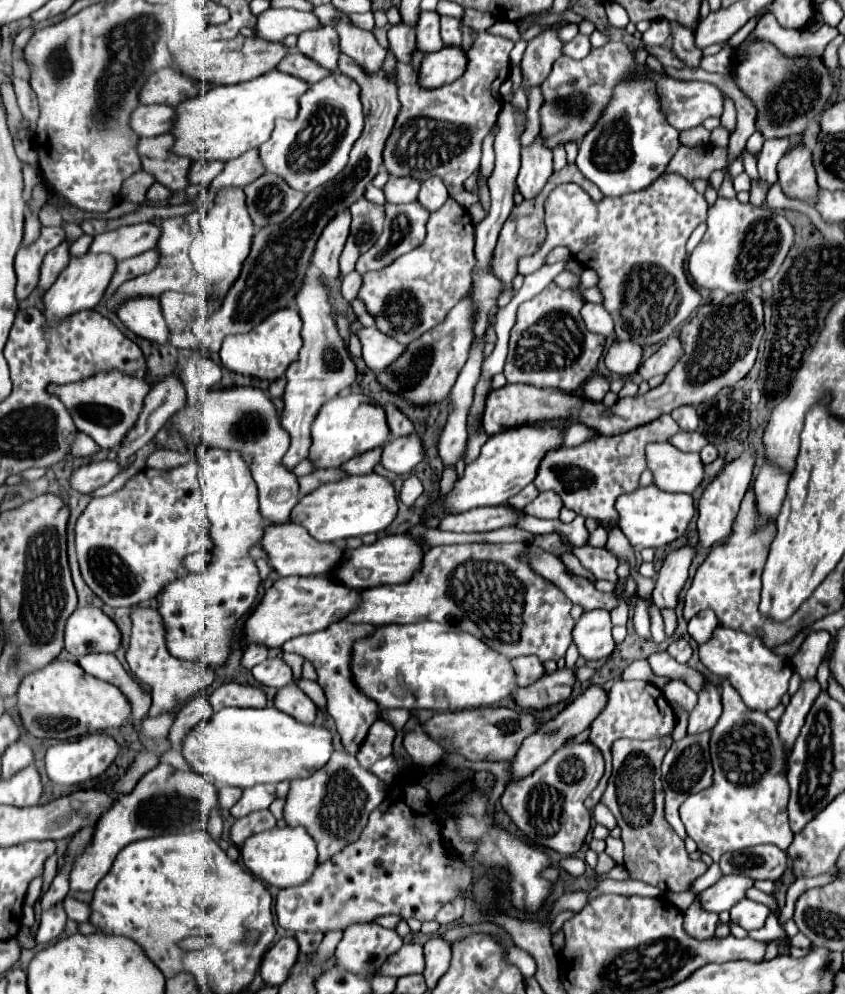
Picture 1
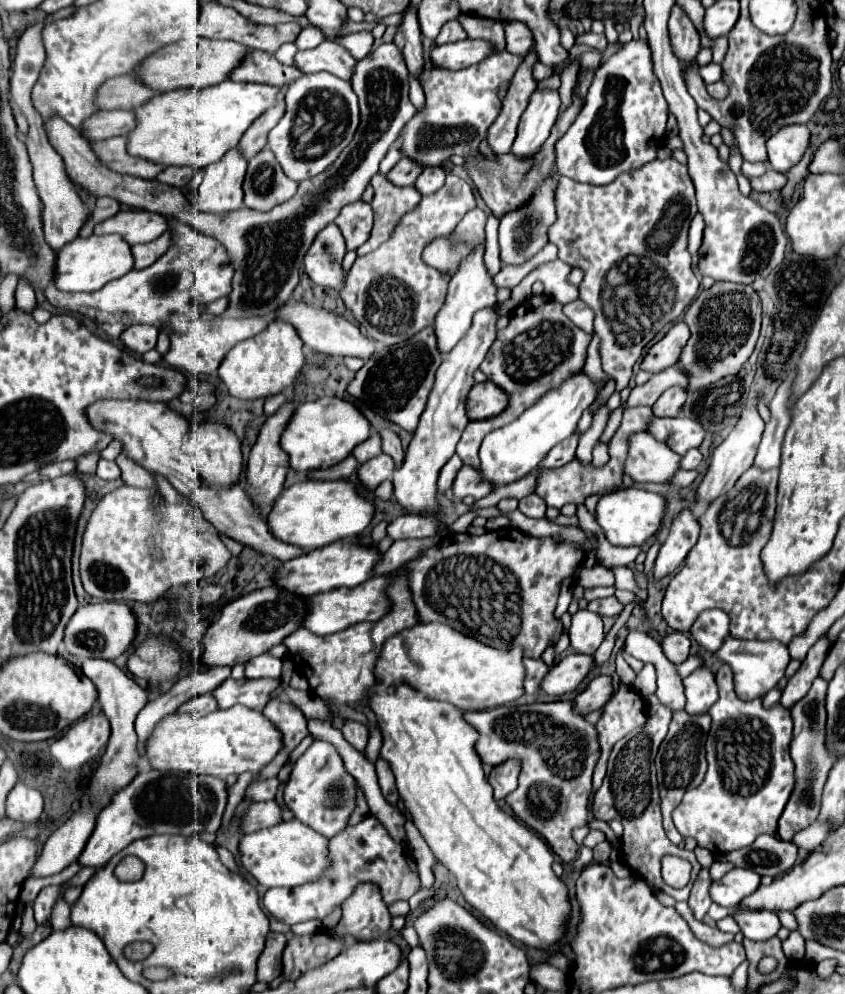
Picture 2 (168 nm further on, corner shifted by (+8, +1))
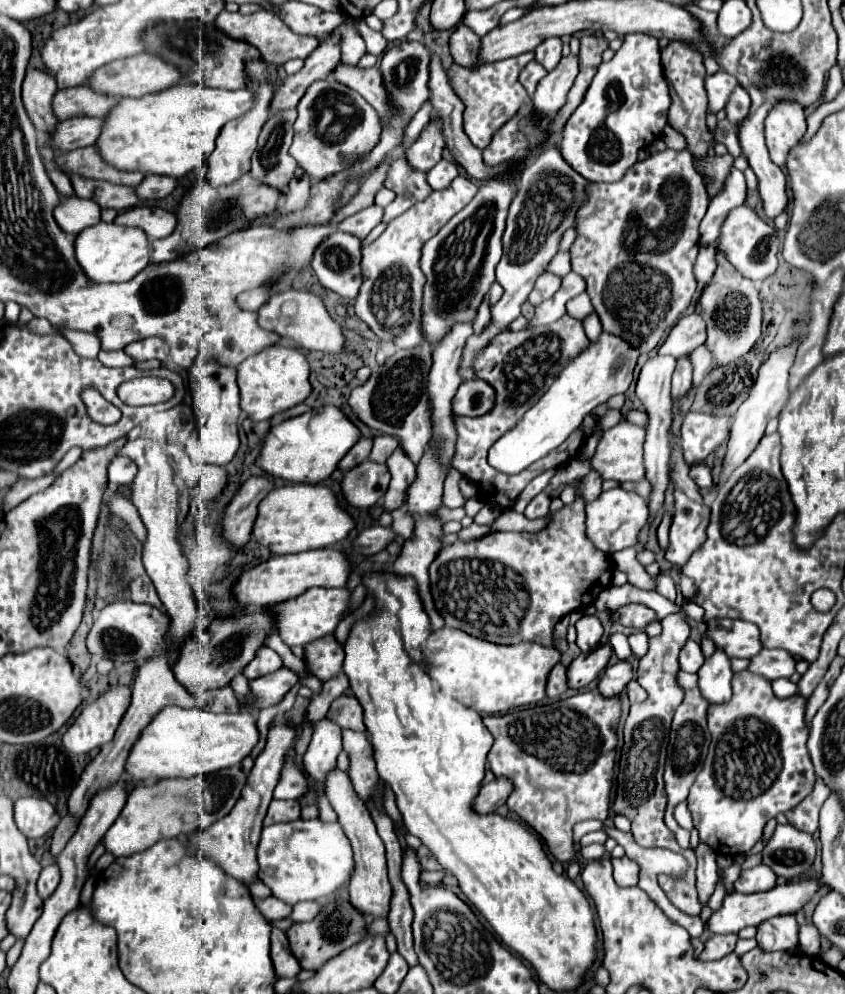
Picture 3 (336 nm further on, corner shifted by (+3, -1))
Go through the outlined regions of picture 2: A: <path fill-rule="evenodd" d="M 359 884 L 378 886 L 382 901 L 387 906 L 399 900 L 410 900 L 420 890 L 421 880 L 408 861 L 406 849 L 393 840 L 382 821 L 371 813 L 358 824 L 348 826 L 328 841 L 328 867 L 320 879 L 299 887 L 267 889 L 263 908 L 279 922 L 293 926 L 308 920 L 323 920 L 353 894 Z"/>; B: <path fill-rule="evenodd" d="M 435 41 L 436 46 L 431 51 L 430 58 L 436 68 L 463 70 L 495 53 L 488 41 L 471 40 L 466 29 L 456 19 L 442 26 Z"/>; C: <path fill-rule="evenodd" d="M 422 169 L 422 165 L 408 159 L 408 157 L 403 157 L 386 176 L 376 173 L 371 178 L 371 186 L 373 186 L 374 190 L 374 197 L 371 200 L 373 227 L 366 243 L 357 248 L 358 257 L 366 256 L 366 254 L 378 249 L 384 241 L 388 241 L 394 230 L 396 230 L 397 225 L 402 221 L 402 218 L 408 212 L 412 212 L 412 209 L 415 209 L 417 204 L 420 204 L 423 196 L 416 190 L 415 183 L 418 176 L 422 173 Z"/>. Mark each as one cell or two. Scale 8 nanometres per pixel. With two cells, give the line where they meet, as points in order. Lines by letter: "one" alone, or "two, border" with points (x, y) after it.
A: one
B: two, border (468, 38), (452, 41), (436, 45)
C: two, border (385, 176), (397, 186), (414, 186)

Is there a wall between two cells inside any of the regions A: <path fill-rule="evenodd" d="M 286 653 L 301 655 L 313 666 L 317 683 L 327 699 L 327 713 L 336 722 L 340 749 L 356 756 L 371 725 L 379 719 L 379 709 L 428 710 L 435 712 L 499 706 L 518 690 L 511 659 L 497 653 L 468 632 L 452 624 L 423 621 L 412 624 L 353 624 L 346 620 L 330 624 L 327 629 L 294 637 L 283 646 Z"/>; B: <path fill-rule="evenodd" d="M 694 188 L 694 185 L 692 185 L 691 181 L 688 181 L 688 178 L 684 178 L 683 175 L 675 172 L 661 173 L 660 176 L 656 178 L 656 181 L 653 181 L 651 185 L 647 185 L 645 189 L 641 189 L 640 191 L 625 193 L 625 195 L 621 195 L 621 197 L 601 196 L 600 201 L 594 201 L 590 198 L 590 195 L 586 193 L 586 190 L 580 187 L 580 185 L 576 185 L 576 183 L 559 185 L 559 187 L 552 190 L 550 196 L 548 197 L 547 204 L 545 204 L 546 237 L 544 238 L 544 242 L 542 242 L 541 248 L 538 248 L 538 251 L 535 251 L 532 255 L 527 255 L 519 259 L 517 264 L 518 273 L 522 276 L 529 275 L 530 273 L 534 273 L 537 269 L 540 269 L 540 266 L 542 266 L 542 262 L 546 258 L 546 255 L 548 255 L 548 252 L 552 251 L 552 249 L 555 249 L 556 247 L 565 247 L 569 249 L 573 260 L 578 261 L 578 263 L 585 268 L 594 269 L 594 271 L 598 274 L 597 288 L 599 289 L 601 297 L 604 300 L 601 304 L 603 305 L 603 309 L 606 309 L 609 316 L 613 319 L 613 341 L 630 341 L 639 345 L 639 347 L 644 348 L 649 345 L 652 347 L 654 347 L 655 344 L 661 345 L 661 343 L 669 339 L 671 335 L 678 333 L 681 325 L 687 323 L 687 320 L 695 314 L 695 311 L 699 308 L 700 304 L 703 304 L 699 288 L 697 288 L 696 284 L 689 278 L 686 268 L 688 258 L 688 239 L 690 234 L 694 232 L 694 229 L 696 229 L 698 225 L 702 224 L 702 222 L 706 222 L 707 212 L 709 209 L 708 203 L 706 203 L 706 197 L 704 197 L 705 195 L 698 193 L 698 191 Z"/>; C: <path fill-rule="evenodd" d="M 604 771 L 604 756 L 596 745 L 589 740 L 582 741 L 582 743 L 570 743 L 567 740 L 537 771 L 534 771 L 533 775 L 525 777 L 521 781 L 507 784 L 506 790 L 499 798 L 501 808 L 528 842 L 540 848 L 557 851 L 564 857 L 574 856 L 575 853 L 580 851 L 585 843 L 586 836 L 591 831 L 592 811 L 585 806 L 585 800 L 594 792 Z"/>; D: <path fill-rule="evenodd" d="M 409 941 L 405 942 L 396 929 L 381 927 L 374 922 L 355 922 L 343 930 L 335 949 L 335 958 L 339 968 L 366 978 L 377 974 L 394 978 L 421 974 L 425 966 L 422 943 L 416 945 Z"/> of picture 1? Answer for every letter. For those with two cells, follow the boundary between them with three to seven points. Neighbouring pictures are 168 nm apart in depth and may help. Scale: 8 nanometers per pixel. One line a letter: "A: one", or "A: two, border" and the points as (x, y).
A: two, border (377, 626), (370, 635), (360, 638), (352, 646), (350, 669), (357, 687), (380, 708)
B: one
C: one
D: two, border (404, 941), (381, 965), (378, 970), (379, 973)

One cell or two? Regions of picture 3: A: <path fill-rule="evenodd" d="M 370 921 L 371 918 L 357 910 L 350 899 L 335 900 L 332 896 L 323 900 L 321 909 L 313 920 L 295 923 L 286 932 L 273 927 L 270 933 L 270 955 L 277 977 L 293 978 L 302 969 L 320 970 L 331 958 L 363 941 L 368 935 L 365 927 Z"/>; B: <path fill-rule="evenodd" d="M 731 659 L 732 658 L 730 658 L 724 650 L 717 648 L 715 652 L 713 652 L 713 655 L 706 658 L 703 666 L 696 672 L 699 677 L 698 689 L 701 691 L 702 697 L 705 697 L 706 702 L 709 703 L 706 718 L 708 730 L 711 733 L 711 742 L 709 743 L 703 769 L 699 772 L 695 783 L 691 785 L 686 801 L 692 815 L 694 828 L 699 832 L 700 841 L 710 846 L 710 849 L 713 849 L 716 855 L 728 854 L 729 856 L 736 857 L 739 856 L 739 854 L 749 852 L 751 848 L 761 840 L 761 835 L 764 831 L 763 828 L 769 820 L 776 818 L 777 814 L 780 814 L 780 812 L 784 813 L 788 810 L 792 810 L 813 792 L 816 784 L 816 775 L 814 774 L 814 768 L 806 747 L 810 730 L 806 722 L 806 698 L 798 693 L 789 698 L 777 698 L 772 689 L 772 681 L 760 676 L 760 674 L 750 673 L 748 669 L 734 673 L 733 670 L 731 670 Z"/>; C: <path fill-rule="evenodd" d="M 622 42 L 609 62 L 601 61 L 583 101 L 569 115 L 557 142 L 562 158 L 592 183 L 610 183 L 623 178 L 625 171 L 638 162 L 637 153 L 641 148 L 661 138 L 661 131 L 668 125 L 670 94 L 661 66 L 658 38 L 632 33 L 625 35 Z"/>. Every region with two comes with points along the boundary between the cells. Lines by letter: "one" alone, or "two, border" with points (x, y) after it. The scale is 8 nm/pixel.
A: two, border (286, 932), (285, 935), (290, 951), (301, 969)
B: two, border (734, 673), (731, 678), (730, 697), (720, 703), (709, 703)
C: one

